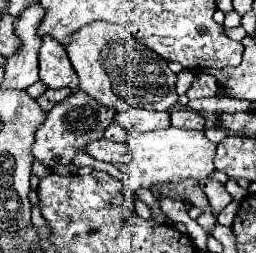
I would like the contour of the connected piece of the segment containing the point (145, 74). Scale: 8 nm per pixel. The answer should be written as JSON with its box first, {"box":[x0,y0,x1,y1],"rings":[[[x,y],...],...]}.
{"box":[66,20,178,112],"rings":[[[94,20],[74,32],[70,44],[66,46],[66,52],[80,78],[80,90],[90,94],[94,100],[102,102],[104,106],[114,108],[116,112],[128,110],[130,106],[160,112],[160,110],[170,110],[178,102],[178,94],[176,94],[176,86],[174,86],[176,74],[168,68],[168,62],[162,56],[158,56],[154,50],[150,50],[142,42],[138,42],[122,24]]]}

